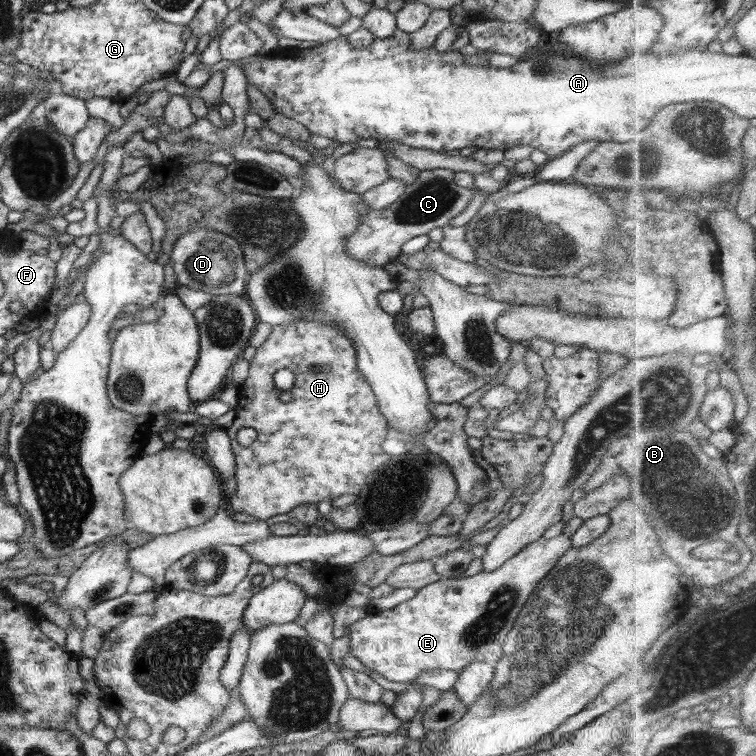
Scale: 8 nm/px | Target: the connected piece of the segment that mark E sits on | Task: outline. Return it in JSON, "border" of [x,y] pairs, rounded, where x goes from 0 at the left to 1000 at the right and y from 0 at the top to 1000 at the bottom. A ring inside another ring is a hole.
{"border":[[[747,705],[728,713],[717,709],[651,757],[640,754],[626,762],[603,766],[583,763],[556,778],[546,791],[521,804],[484,812],[481,817],[463,825],[462,865],[519,902],[545,903],[557,889],[569,885],[595,885],[608,890],[627,876],[655,880],[664,870],[669,840],[679,832],[685,811],[692,807],[704,780],[714,767],[721,767],[725,757],[757,724],[757,713]]]}

